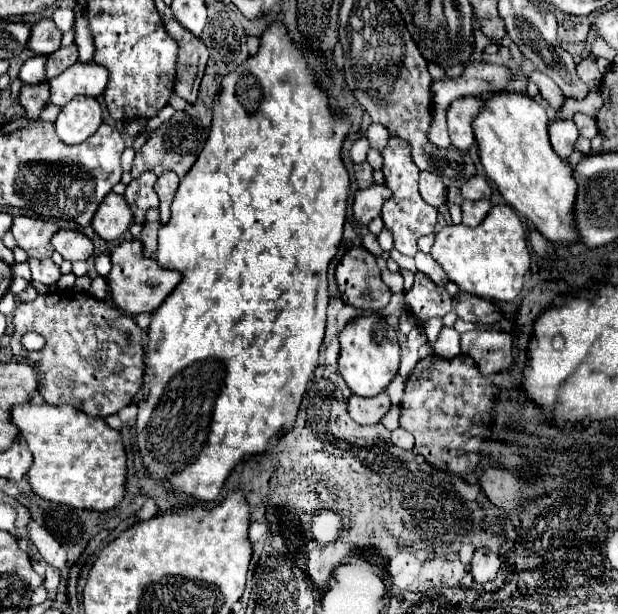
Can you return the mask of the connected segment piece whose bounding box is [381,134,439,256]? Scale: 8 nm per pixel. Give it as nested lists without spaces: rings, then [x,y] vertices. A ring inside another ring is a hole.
[[[389,134],[387,146],[381,150],[383,156],[383,174],[385,174],[385,186],[393,192],[391,198],[383,204],[383,222],[391,230],[395,238],[395,248],[405,256],[417,254],[417,240],[425,234],[431,234],[437,224],[437,208],[427,204],[419,194],[418,181],[420,170],[411,158],[411,144],[395,134]]]

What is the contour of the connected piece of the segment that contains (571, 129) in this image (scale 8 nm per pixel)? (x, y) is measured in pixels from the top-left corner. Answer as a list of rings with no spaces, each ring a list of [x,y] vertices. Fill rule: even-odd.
[[[555,120],[549,124],[551,148],[561,158],[567,158],[573,152],[573,144],[577,138],[579,138],[579,132],[573,120]]]

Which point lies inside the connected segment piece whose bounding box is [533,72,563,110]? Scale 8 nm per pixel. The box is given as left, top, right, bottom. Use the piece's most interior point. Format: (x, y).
(551, 93)

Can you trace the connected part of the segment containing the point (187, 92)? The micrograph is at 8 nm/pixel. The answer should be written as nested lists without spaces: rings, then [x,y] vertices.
[[[177,20],[165,22],[167,34],[177,42],[179,56],[177,56],[177,82],[175,82],[175,94],[187,100],[189,104],[195,104],[197,90],[203,78],[203,70],[209,58],[209,52],[205,44],[193,36],[189,30],[179,26]]]

